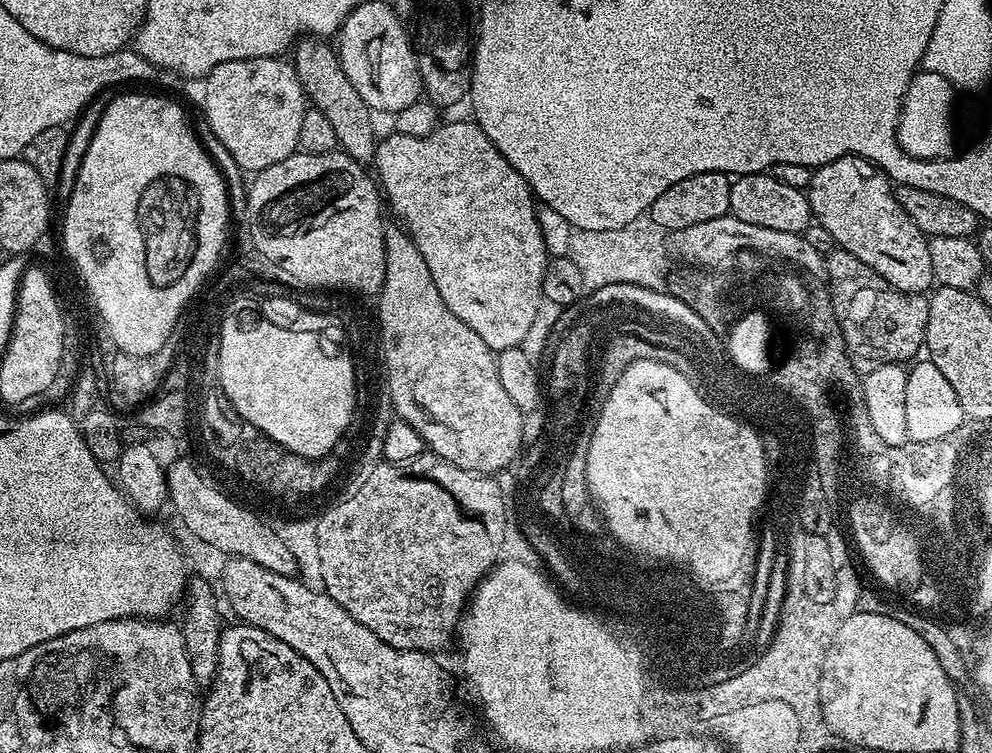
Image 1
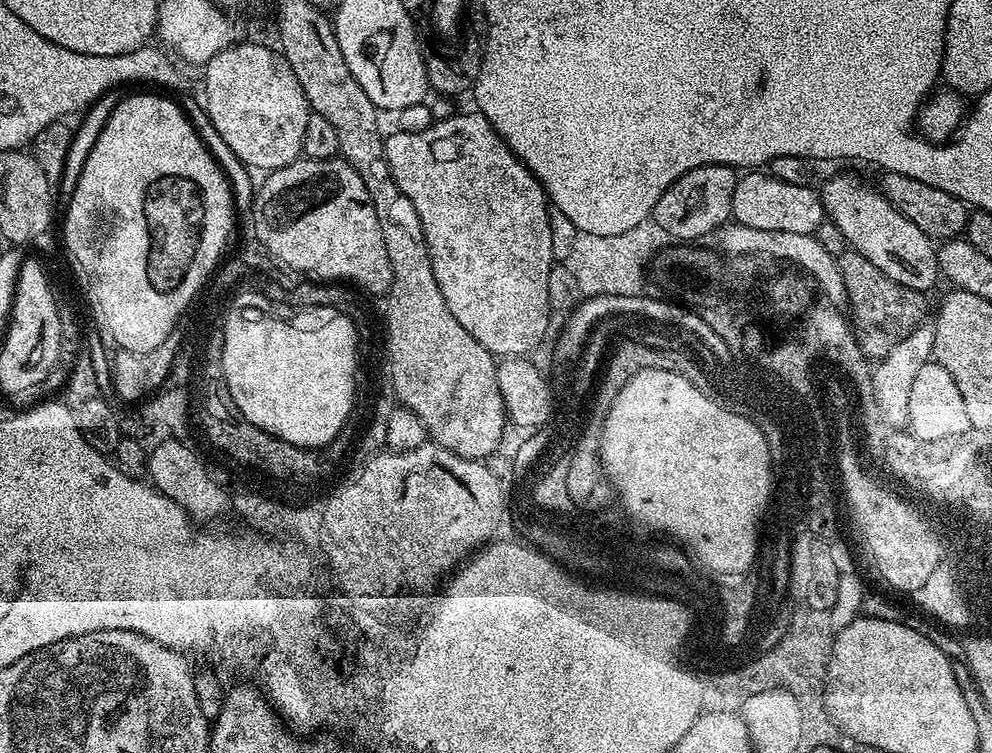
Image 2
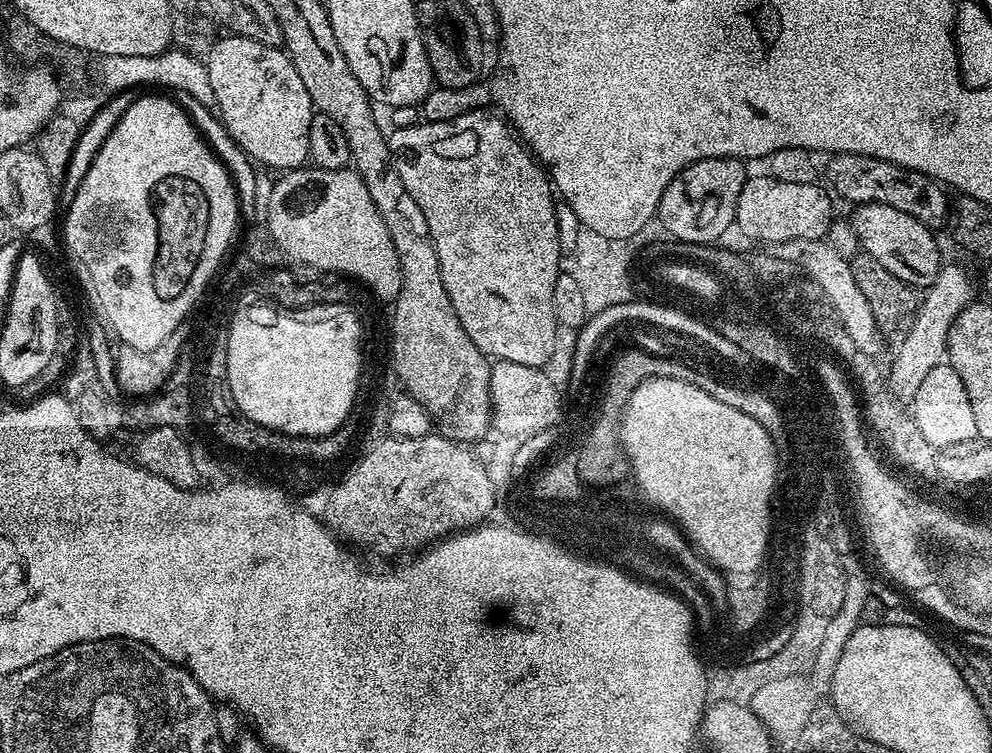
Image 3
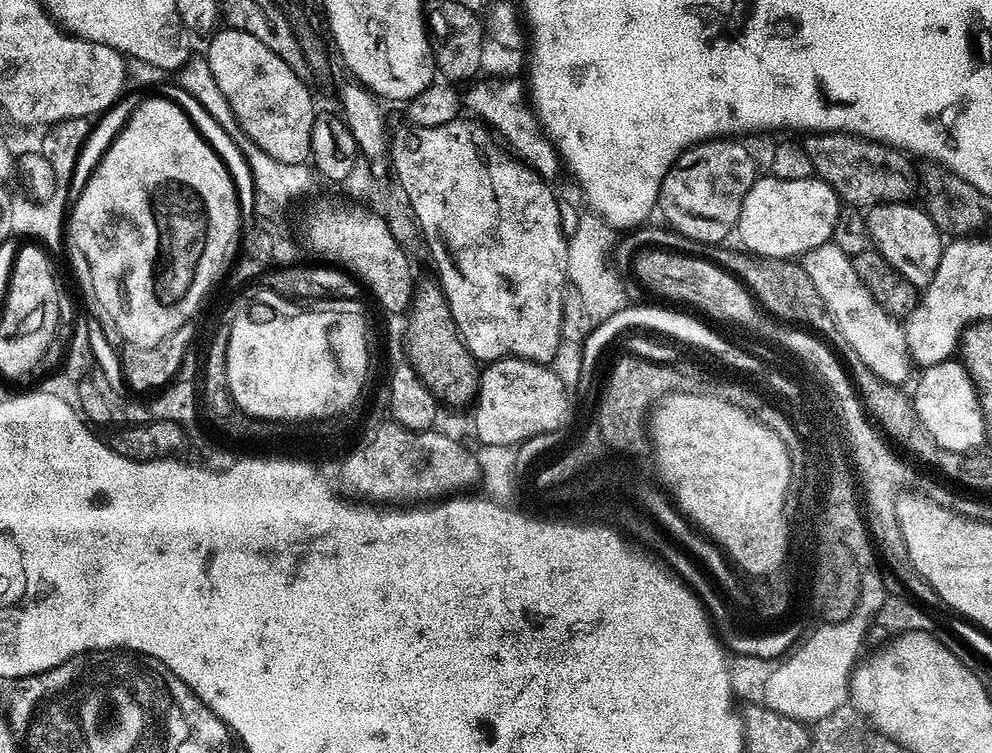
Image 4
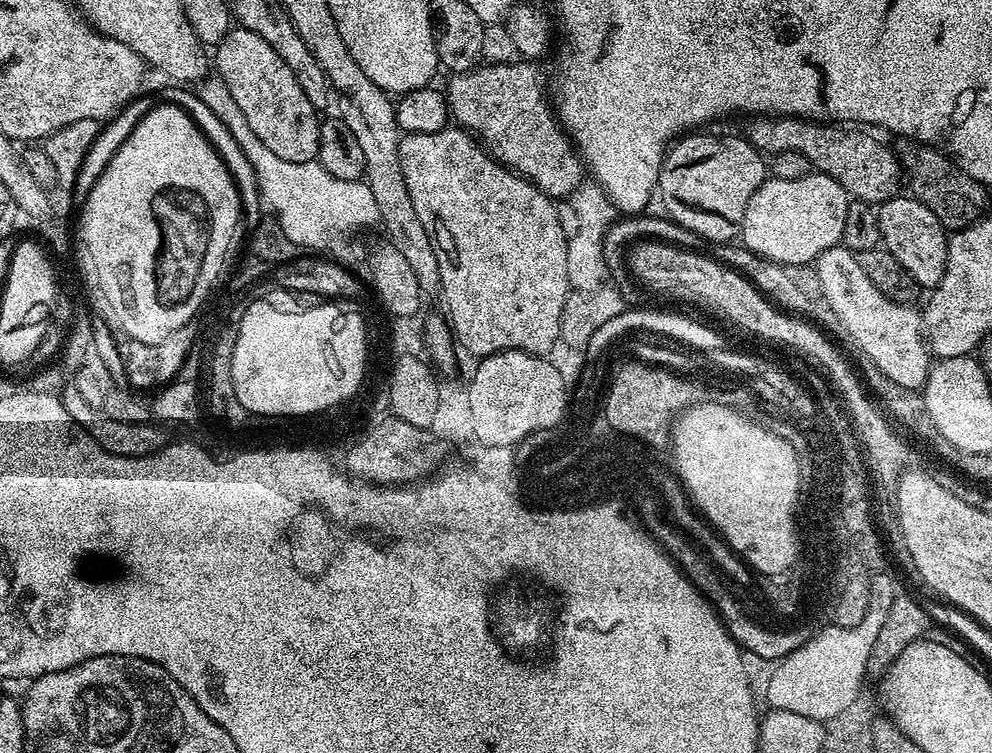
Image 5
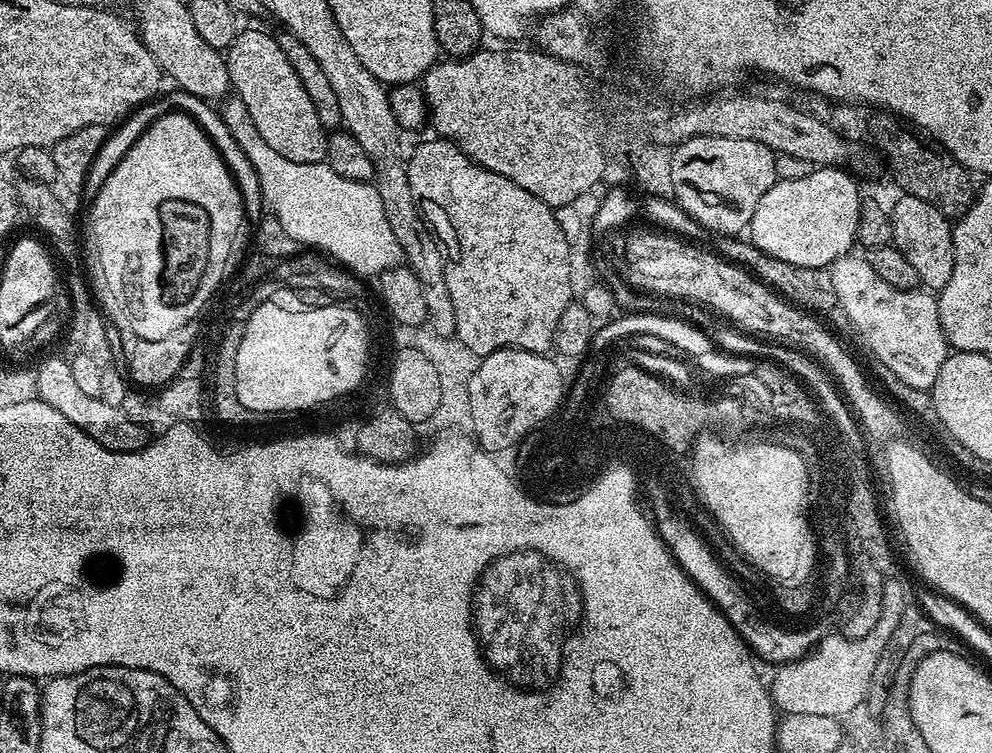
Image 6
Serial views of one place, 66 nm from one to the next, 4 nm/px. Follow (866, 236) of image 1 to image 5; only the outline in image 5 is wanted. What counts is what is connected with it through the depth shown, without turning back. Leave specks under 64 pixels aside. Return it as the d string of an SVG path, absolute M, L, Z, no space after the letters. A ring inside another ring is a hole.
M901 194L879 205L878 215L883 247L890 254L894 254L898 262L902 262L902 268L910 274L910 278L916 280L921 289L935 288L946 270L949 233L942 226L942 222L934 218L934 210L930 210L921 200L911 195Z

